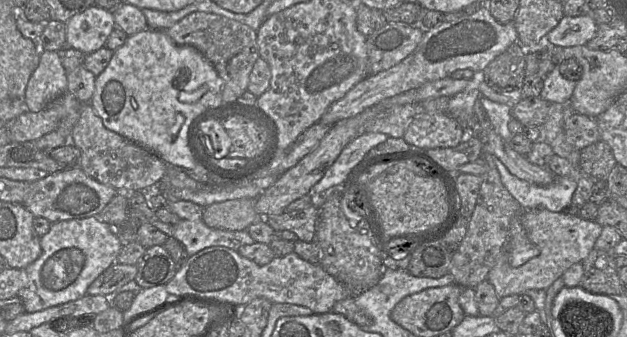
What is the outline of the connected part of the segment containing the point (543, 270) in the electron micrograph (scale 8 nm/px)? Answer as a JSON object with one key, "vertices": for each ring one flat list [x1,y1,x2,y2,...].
{"vertices":[[545,208,523,210,520,222,529,240,540,253,522,266,512,267,507,251,501,251,487,276,487,281,493,285,499,299,509,295,522,295,529,289,547,290,568,268,588,256,603,229,596,221,585,220,565,212,552,212]]}

